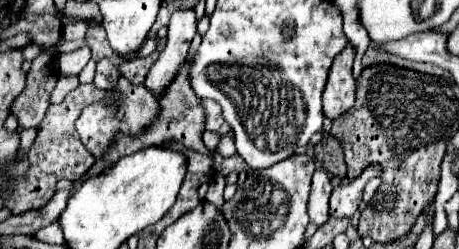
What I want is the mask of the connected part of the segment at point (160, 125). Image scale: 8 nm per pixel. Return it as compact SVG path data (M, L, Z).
M181 70L175 78L175 82L165 90L165 94L159 98L159 104L161 104L161 116L145 128L145 132L137 134L137 136L121 136L117 138L117 142L111 146L111 150L107 152L107 156L99 162L95 162L95 166L89 170L87 178L91 176L97 176L107 164L113 164L117 162L119 158L123 156L129 156L137 150L143 150L143 148L149 148L149 146L159 146L159 142L167 142L167 140L179 140L181 144L185 144L187 148L191 150L197 150L197 152L207 152L207 148L203 146L201 142L201 132L203 132L203 126L205 126L205 108L201 106L201 100L199 96L195 96L195 92L191 90L191 78L187 78L187 70Z

